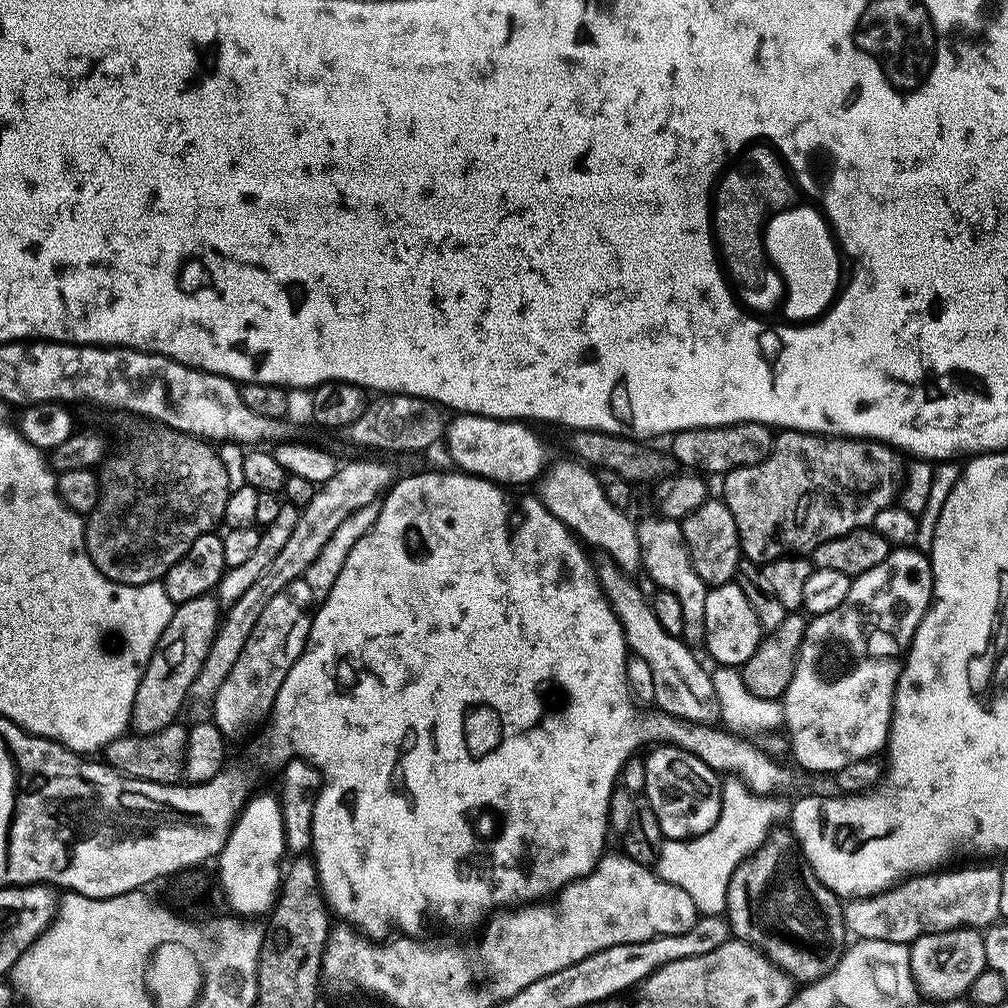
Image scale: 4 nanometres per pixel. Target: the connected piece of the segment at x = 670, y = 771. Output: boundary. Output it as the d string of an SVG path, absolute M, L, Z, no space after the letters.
M656 746L646 756L643 799L658 818L665 841L690 840L712 831L718 822L722 780L716 771L694 754L681 748Z

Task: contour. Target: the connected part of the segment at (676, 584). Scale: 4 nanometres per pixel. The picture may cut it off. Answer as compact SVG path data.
M678 520L639 521L636 524L636 537L640 547L640 567L657 584L659 591L674 594L682 606L682 622L684 623L683 639L689 645L700 646L704 642L704 623L706 622L706 594L709 585L705 584L692 565L692 559L686 546L684 525Z

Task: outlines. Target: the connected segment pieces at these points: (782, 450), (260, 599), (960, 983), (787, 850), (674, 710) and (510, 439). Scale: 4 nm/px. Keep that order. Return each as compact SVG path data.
M784 430L773 439L772 453L769 454L762 462L758 462L754 466L746 466L745 468L735 468L732 472L723 473L724 493L722 499L724 505L730 510L730 514L734 514L734 526L738 526L738 538L740 539L740 551L745 561L753 560L757 566L768 564L772 560L777 560L779 556L795 556L797 554L810 554L822 542L826 542L830 538L838 538L842 534L846 534L855 528L866 528L871 525L872 520L878 514L878 510L889 507L893 503L894 497L901 491L902 485L905 483L905 461L902 459L901 453L895 448L890 448L886 444L881 444L878 440L862 440L859 438L833 438L815 432L794 432Z
M352 460L349 464L341 463L337 467L334 478L330 478L325 484L317 487L315 494L304 508L300 509L300 517L294 525L294 531L290 534L286 546L274 554L274 562L258 574L258 582L238 598L238 602L227 605L223 613L220 626L216 630L216 637L206 654L206 662L202 662L202 670L198 670L198 678L192 683L191 699L211 702L218 694L218 686L226 682L226 674L238 662L238 654L242 654L242 646L246 646L246 638L250 638L250 630L258 623L262 610L266 610L266 602L278 594L290 582L301 579L310 562L318 558L322 546L330 542L330 534L354 514L354 510L360 510L362 506L375 503L384 493L387 493L393 483L392 468L388 464L382 464L378 460Z
M971 927L926 934L912 941L908 950L912 980L925 1000L933 1002L959 1000L968 993L974 978L978 978L978 974L984 972L986 967L984 937Z
M773 827L767 839L758 850L747 856L734 870L728 887L728 907L726 919L731 935L760 949L772 959L782 971L796 982L811 982L822 978L836 963L846 947L844 927L844 904L841 897L832 891L814 874L814 870L804 859L796 837L787 827Z
M604 558L601 564L595 565L595 570L596 577L600 579L600 588L622 626L631 653L642 658L642 662L647 662L650 671L654 673L655 707L678 717L682 722L697 726L715 725L720 707L716 704L711 671L696 661L696 656L692 653L695 651L681 637L671 636L662 630L658 618L654 618L650 600L642 595L635 579L615 560Z
M456 414L446 424L446 444L457 469L469 476L480 476L484 480L501 486L528 484L545 471L544 444L528 429L527 423L518 420L495 420L485 416Z

